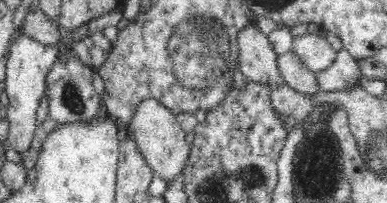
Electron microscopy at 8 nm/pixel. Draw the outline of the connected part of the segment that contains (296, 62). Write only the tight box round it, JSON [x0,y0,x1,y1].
[278,52,321,98]

